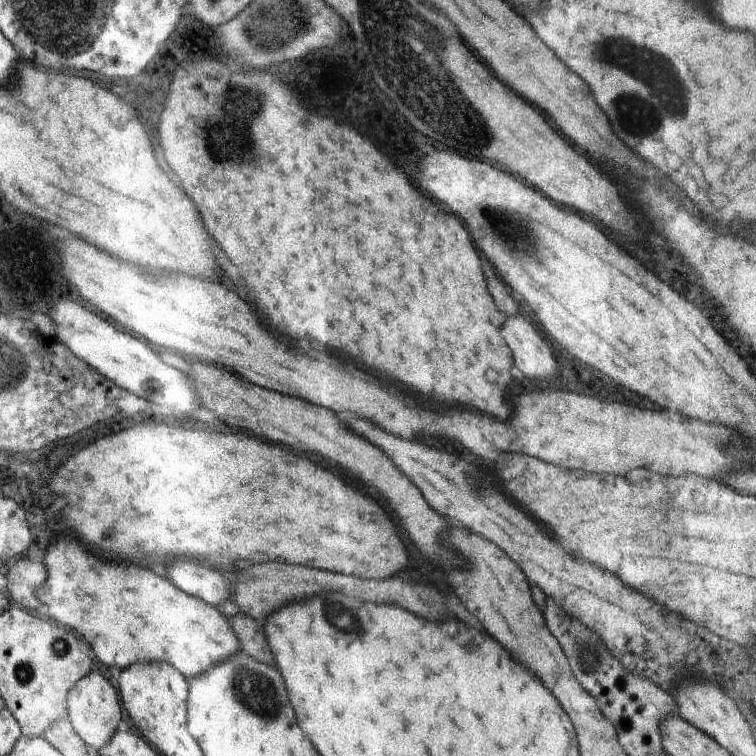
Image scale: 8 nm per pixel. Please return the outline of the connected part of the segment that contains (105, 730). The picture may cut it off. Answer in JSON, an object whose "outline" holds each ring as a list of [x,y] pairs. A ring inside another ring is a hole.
{"outline":[[[99,670],[90,671],[84,678],[76,682],[67,694],[67,715],[70,717],[73,729],[80,738],[96,750],[105,747],[117,731],[122,718],[120,697],[112,681],[104,678]]]}

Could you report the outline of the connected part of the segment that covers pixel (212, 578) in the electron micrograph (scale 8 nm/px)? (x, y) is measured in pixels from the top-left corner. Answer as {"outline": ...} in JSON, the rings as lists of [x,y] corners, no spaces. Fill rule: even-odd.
{"outline":[[[172,560],[166,566],[166,578],[183,593],[217,607],[228,600],[232,589],[219,570],[194,564],[190,560]]]}

